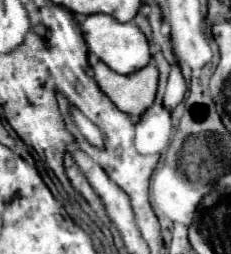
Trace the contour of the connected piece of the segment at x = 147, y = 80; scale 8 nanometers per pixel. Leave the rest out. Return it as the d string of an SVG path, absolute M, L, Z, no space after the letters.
M97 62L93 66L95 82L101 88L101 92L125 114L129 116L141 116L151 102L155 100L157 92L157 68L155 64L147 64L145 68L133 72L133 74L117 74L103 62Z

